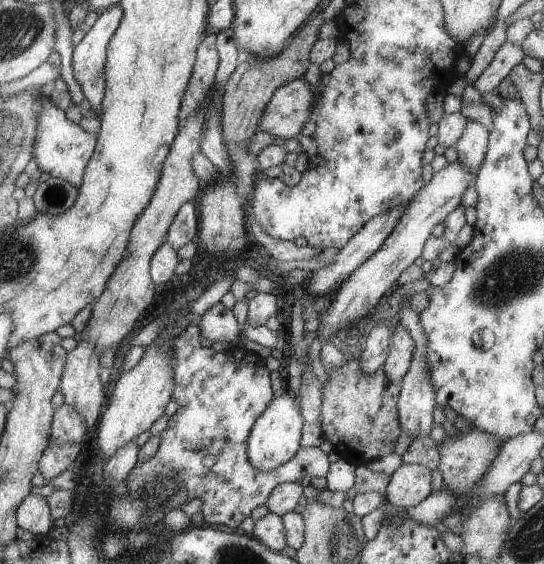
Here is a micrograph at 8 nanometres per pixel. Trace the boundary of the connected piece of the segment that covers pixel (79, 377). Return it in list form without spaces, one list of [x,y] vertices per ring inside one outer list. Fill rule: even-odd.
[[[206,110],[197,112],[180,125],[180,133],[173,141],[171,152],[164,162],[164,169],[161,170],[156,193],[153,194],[148,208],[133,225],[128,253],[124,256],[124,260],[117,265],[116,272],[109,277],[108,288],[93,303],[91,320],[89,320],[87,328],[80,332],[83,340],[79,344],[77,343],[75,349],[69,351],[60,386],[61,393],[64,403],[72,406],[73,410],[80,411],[83,415],[84,421],[87,423],[85,426],[87,432],[95,426],[95,422],[101,414],[101,408],[103,408],[103,400],[105,400],[103,384],[99,380],[99,368],[101,368],[99,358],[109,346],[119,344],[129,334],[129,330],[133,330],[139,316],[153,302],[155,286],[153,286],[152,276],[149,276],[149,262],[152,262],[156,250],[165,243],[167,231],[175,215],[179,212],[179,208],[199,194],[199,177],[193,171],[193,156],[200,152],[205,116],[207,116]]]

